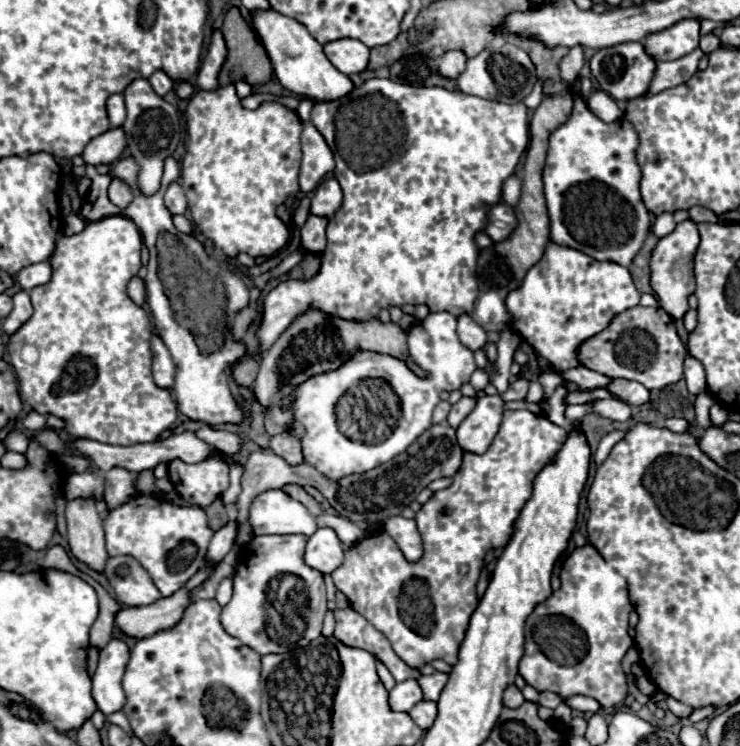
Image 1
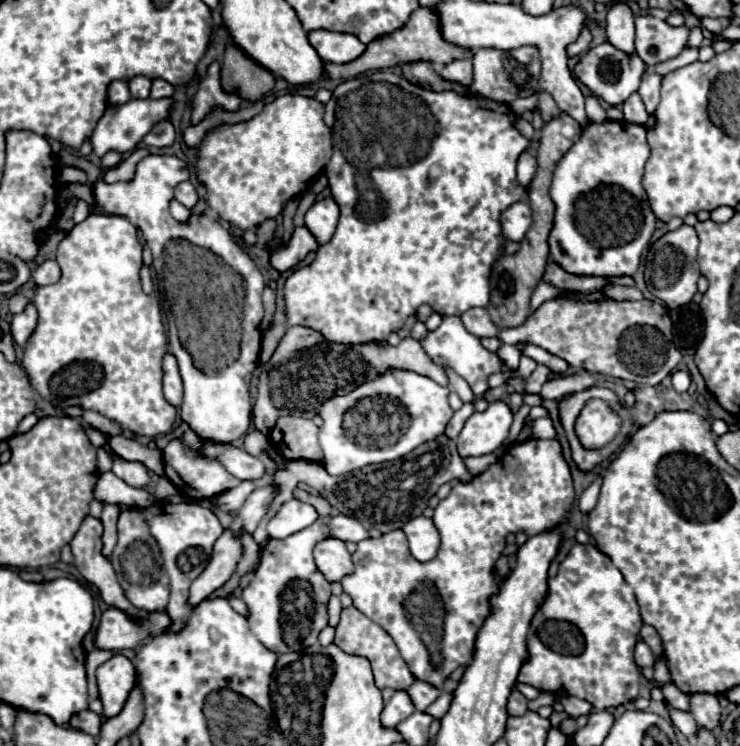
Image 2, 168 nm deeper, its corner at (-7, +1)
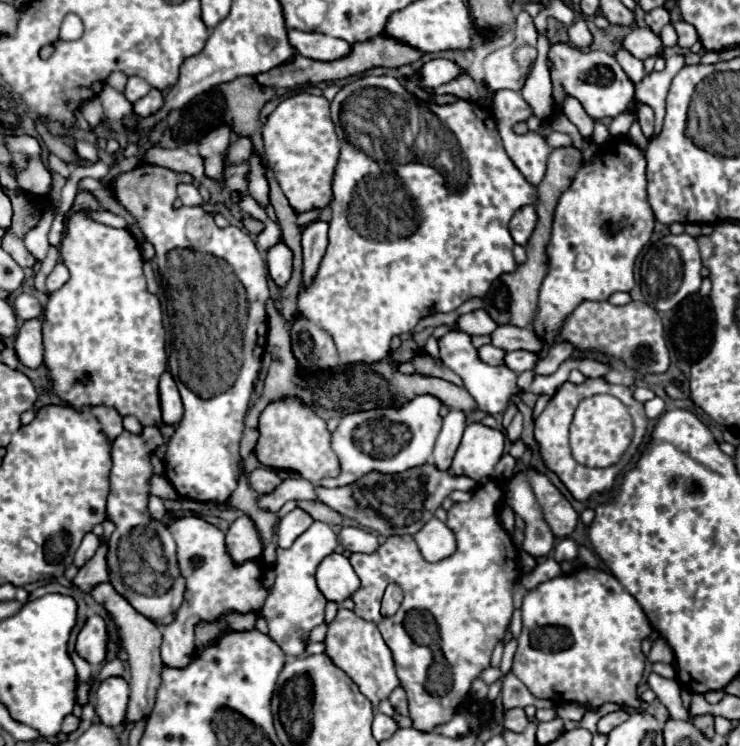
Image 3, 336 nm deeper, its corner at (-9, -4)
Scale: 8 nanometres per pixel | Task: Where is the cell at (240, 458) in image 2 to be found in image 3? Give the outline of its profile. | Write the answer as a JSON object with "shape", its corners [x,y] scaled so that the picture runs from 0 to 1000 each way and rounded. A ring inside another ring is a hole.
{"shape":[[[349,626],[341,634],[335,634],[335,647],[346,661],[354,664],[354,661],[365,661],[378,647],[378,639],[365,626]]]}

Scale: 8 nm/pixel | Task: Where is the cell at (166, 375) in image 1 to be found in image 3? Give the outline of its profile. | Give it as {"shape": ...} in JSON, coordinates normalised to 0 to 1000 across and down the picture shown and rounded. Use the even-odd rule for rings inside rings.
{"shape":[[[227,497],[216,505],[216,546],[219,546],[219,562],[222,567],[232,570],[243,564],[243,556],[249,554],[249,546],[243,540],[243,527],[238,524],[238,513]]]}

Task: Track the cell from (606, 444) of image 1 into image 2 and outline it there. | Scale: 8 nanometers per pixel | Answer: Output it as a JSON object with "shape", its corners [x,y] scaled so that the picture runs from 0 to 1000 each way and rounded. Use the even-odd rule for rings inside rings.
{"shape":[[[808,637],[799,650],[788,660],[781,670],[781,680],[786,688],[796,688],[807,676],[814,638]]]}

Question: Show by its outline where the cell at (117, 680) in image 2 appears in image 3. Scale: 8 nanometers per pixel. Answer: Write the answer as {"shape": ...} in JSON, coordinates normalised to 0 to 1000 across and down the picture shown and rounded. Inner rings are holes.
{"shape":[[[146,908],[130,924],[130,958],[146,975],[159,975],[168,966],[176,921],[168,908]]]}

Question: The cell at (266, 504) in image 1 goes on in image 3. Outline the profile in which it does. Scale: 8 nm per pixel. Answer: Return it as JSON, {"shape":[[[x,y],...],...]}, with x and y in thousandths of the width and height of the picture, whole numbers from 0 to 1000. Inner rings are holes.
{"shape":[[[400,680],[397,685],[392,685],[389,690],[384,690],[373,706],[373,714],[376,714],[376,733],[386,736],[392,733],[419,704],[422,704],[422,693],[408,685],[405,680]]]}

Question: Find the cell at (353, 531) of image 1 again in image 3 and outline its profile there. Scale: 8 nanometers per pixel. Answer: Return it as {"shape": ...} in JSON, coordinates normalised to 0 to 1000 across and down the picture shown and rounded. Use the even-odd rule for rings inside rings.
{"shape":[[[462,706],[457,714],[457,725],[465,736],[476,739],[476,741],[503,741],[511,736],[511,723],[508,717],[484,709],[484,706]]]}

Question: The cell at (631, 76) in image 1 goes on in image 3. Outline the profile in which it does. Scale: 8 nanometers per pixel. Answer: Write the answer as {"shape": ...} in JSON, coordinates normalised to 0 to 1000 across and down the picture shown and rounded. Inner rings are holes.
{"shape":[[[751,58],[751,60],[743,60],[741,79],[749,84],[743,101],[749,111],[749,130],[751,130],[754,146],[759,138],[759,130],[770,125],[786,138],[792,151],[803,162],[808,162],[816,157],[838,154],[846,146],[849,135],[857,130],[857,111],[849,106],[849,101],[835,87],[835,82],[816,68],[789,68],[786,71],[770,60]]]}

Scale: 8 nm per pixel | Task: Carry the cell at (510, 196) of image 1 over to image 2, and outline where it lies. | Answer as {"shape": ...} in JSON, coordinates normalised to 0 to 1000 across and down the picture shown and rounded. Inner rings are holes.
{"shape":[[[711,198],[711,201],[703,206],[697,231],[700,231],[700,244],[703,244],[705,249],[714,249],[716,241],[722,239],[722,233],[724,233],[724,209],[722,209],[719,201]]]}

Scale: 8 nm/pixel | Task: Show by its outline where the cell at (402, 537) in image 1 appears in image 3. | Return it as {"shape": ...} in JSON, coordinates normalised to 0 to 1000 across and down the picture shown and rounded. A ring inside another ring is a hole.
{"shape":[[[581,696],[562,717],[559,725],[576,752],[595,752],[616,739],[614,714],[592,696]]]}

